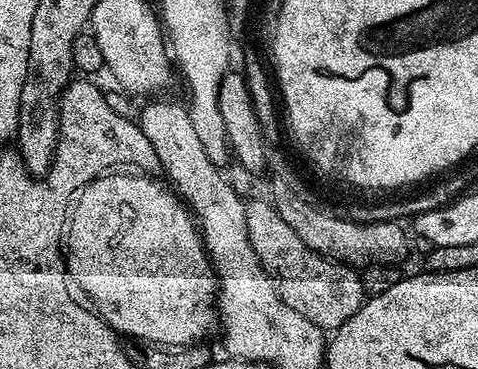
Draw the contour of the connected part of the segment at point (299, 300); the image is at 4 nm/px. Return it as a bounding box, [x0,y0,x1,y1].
[245,199,363,333]

